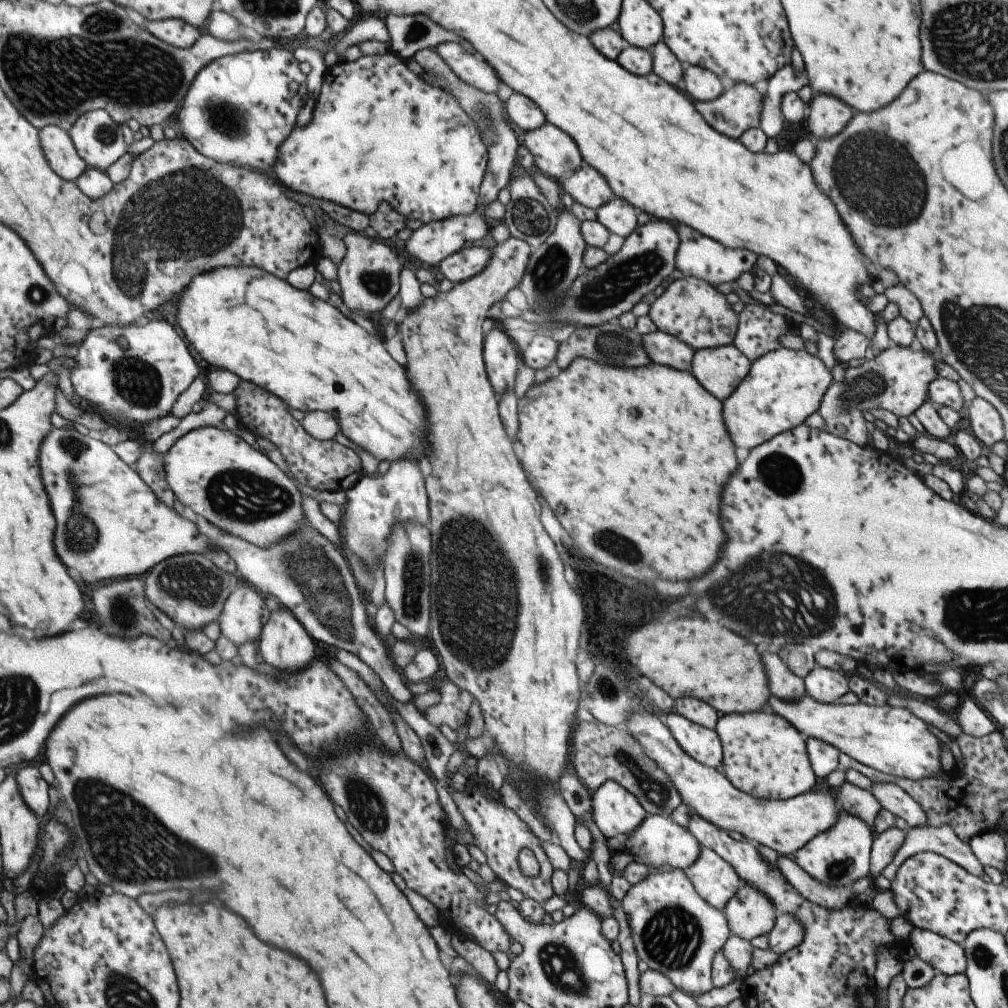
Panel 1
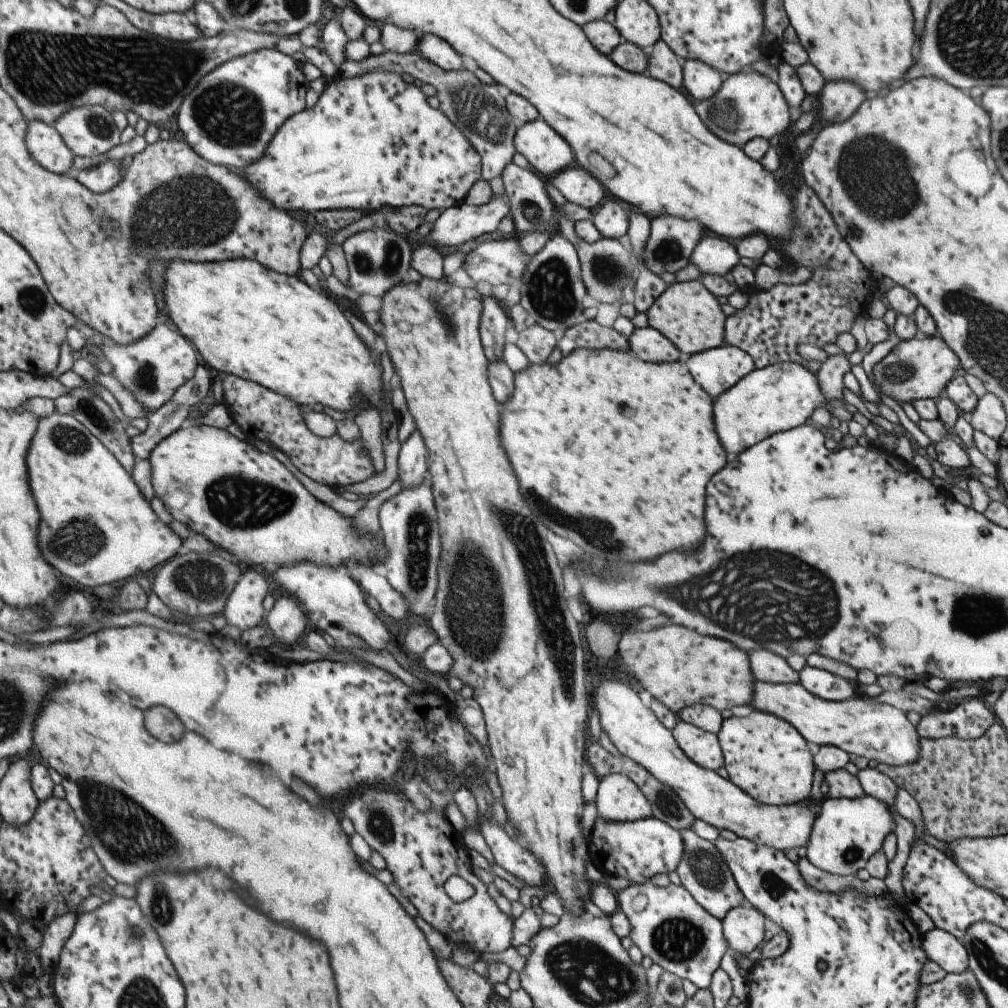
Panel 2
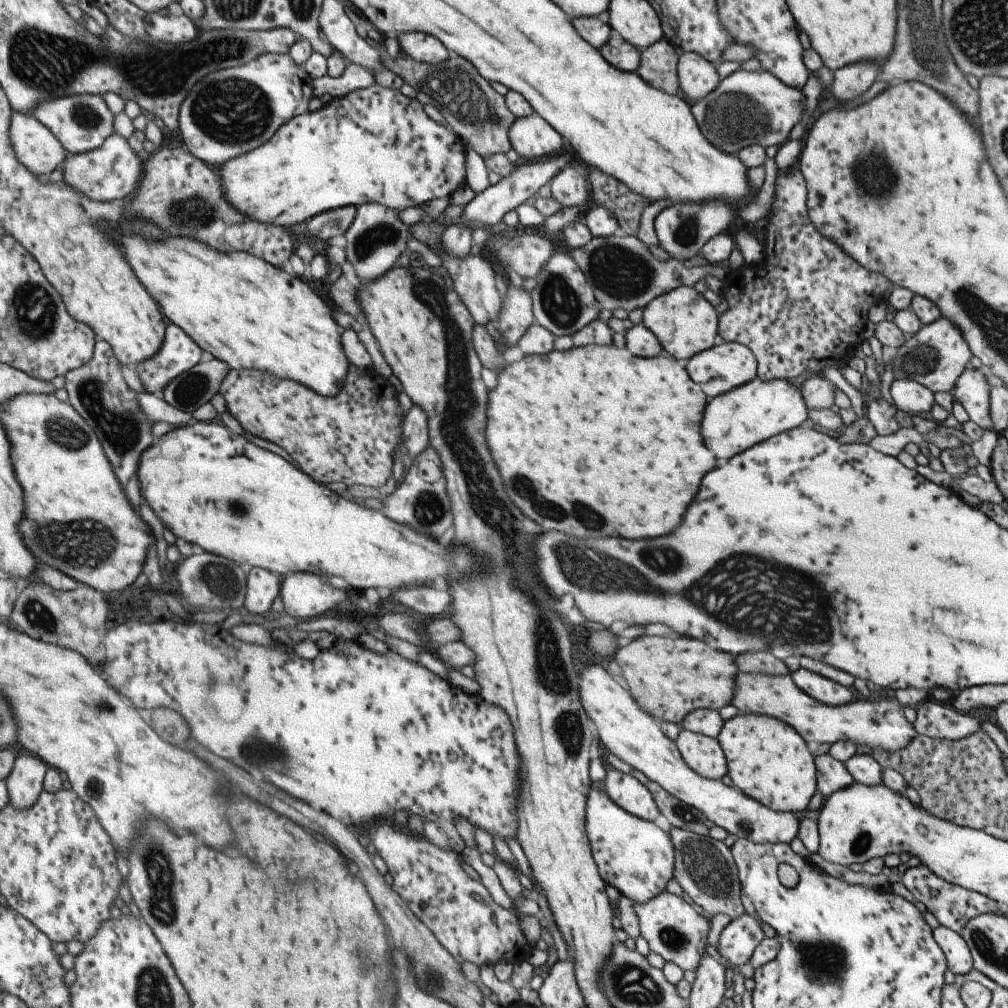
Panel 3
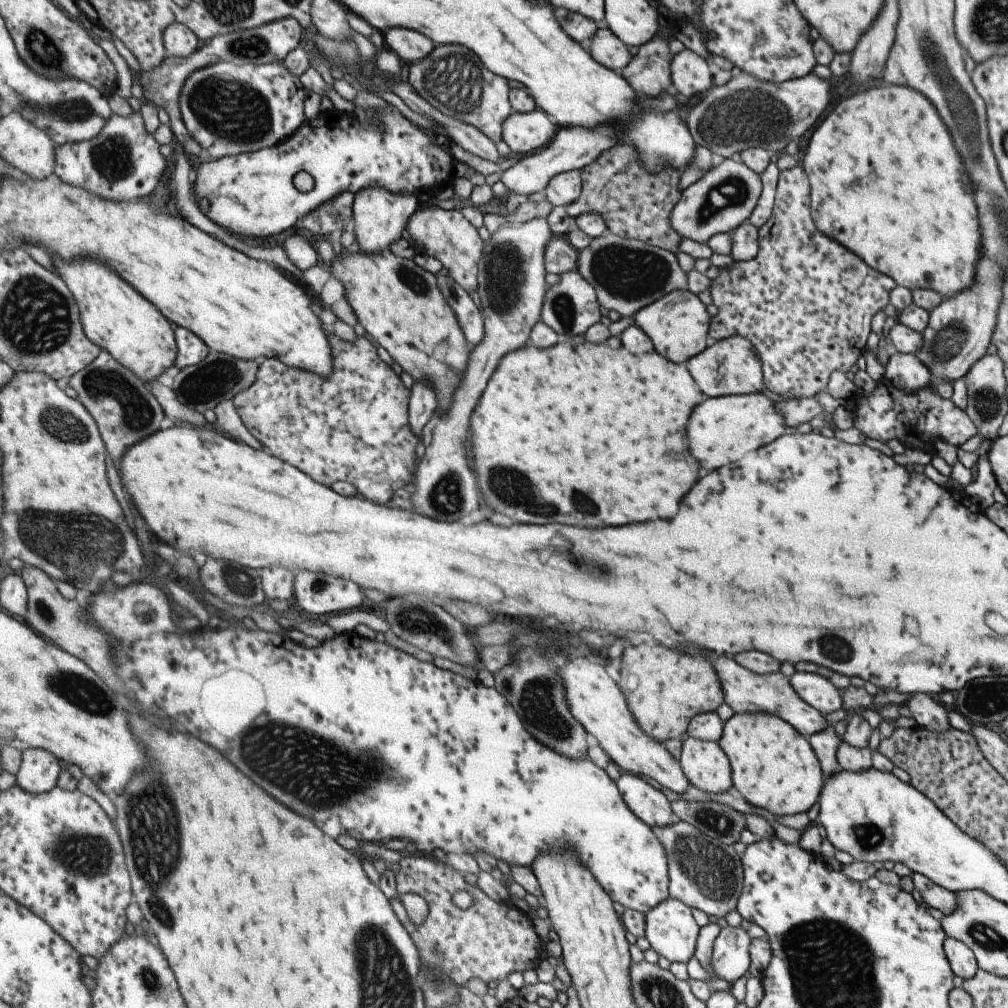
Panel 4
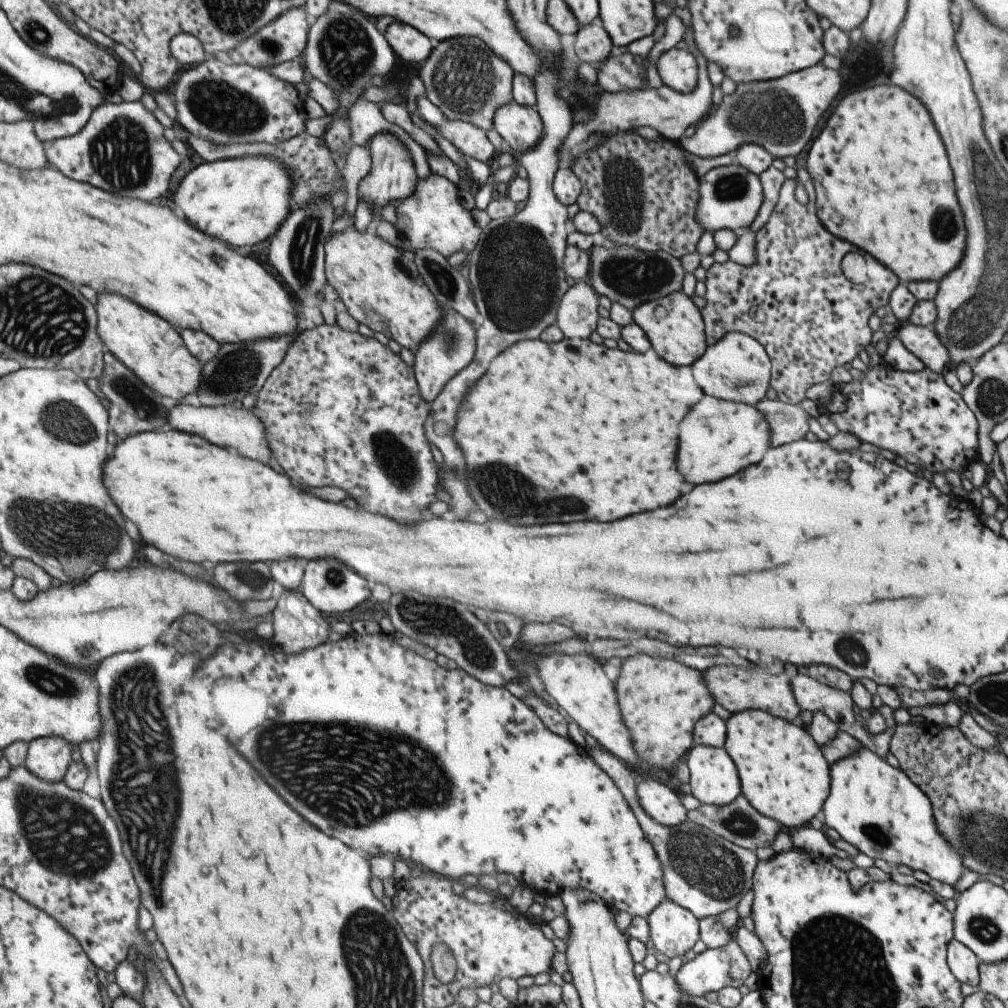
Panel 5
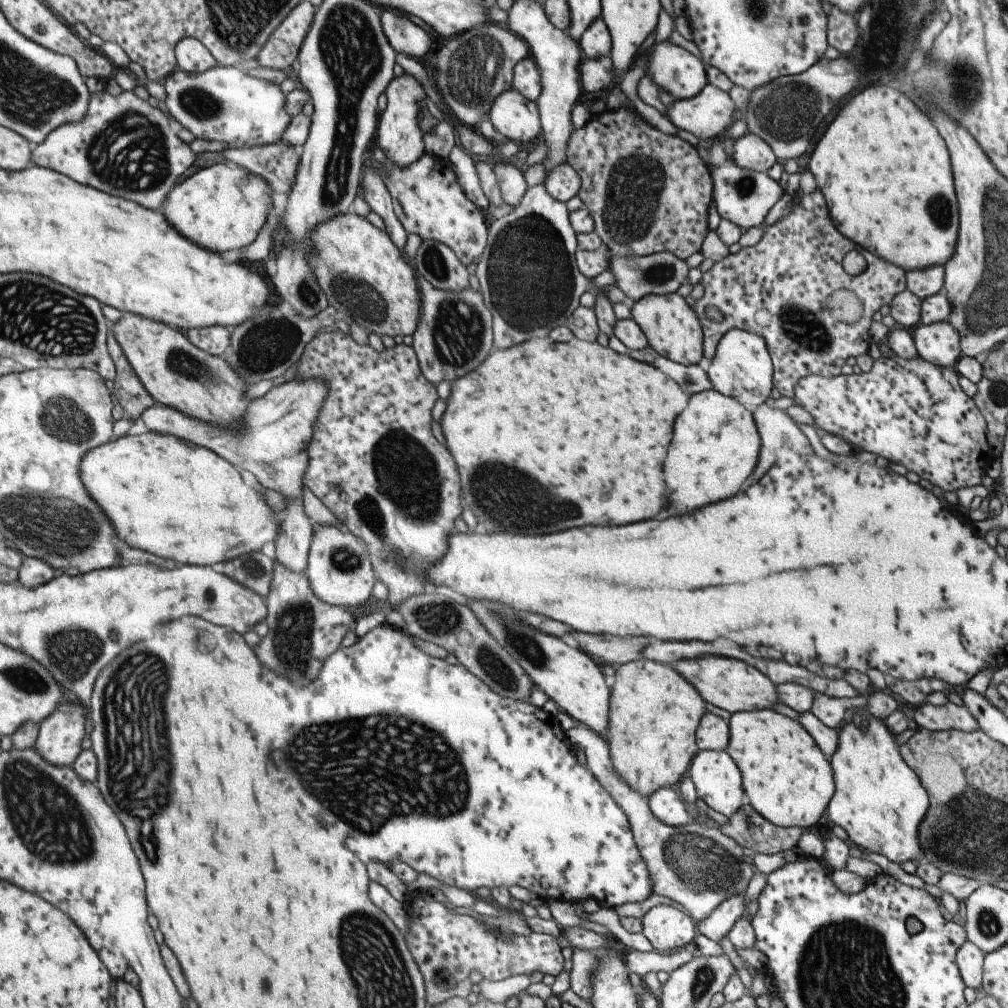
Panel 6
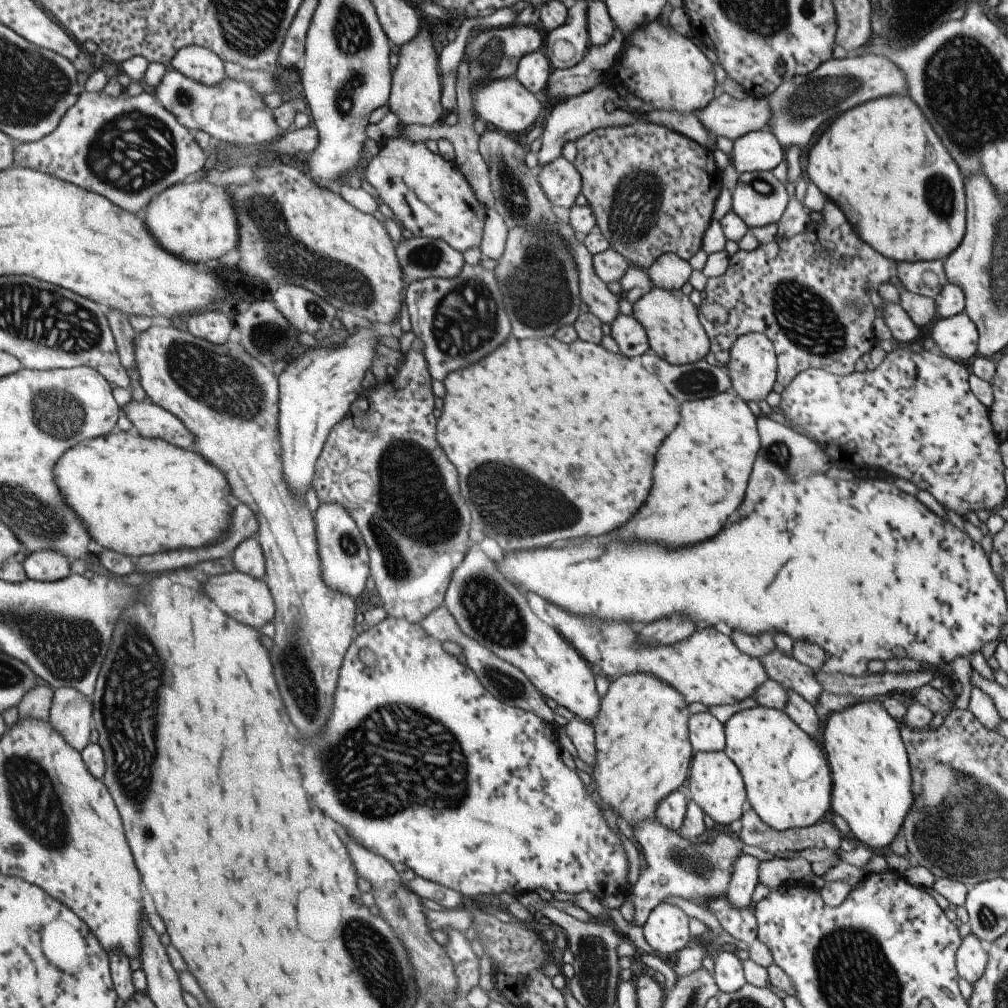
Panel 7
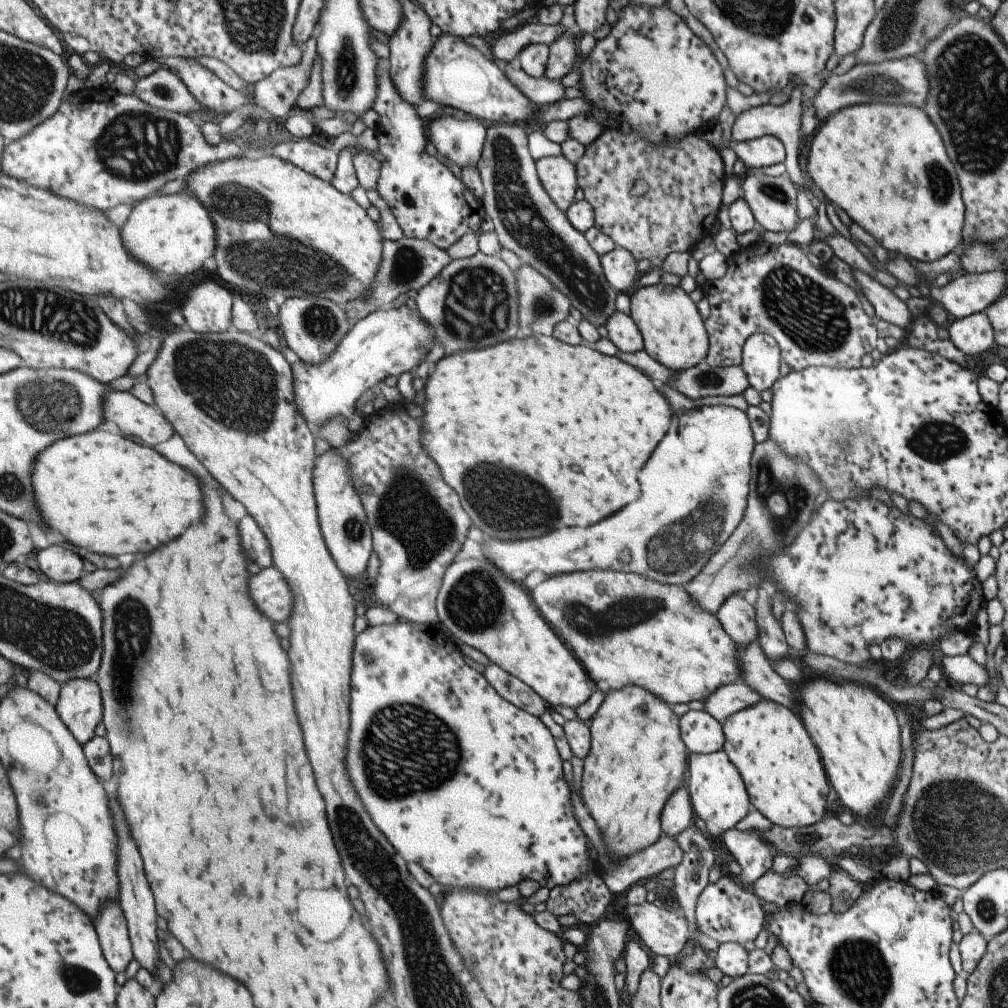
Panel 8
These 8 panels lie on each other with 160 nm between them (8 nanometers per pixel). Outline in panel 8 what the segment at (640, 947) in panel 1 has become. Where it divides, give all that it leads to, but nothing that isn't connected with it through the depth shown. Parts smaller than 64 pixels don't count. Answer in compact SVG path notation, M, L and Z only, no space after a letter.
M647 901L626 907L627 922L653 954L677 956L688 941L687 921L679 908L658 908Z

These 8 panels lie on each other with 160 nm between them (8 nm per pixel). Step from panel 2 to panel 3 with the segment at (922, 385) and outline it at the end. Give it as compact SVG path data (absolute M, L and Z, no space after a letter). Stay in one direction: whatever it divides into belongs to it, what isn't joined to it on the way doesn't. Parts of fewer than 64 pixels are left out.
M941 314L933 322L922 325L915 334L907 336L906 341L896 349L893 357L893 378L913 379L933 393L951 392L957 377L966 369L972 357L958 326Z

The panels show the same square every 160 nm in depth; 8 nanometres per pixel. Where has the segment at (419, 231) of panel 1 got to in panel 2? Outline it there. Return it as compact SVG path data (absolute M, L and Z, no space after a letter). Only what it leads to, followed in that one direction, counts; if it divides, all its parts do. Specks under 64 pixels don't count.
M492 194L491 198L482 205L466 205L459 202L446 208L440 216L434 220L431 236L431 244L436 248L441 246L459 246L471 238L477 238L481 234L489 234L497 228L499 220L508 214L508 198L502 195Z

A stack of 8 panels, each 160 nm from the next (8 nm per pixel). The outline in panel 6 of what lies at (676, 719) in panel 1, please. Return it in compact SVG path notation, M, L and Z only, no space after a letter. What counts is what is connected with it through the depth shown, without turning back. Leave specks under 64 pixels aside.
M725 750L697 751L691 757L687 776L693 783L697 798L703 800L711 810L715 810L723 816L731 817L734 812L739 810L741 804L745 803L739 769Z

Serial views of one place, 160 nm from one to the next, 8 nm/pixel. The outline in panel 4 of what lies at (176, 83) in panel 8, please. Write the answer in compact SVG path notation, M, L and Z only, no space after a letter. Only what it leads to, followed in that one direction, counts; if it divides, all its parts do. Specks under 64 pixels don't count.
M220 62L204 66L187 76L178 96L178 105L186 131L203 150L220 159L268 148L291 137L306 120L303 103L307 92L299 78L292 76L281 63L233 65Z

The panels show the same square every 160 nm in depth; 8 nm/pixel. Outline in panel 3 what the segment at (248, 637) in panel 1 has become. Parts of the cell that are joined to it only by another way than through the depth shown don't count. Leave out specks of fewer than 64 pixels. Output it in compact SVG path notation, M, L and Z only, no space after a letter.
M251 568L246 574L246 593L242 606L253 614L265 614L280 593L281 576L264 568Z

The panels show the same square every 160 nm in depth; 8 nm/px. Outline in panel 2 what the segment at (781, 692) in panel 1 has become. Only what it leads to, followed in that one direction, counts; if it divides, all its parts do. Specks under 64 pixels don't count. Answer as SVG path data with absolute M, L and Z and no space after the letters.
M757 650L747 656L749 668L754 680L766 683L797 683L798 672L795 672L786 659L767 650Z

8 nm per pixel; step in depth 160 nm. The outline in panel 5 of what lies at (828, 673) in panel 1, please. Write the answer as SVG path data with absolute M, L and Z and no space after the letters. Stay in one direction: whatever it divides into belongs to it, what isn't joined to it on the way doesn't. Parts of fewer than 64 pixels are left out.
M797 673L789 679L789 686L800 710L811 710L824 712L835 724L839 731L846 732L863 747L867 747L872 750L875 754L878 754L881 758L885 758L885 754L888 752L888 746L890 745L890 740L892 734L895 732L897 725L905 725L910 723L911 716L909 715L907 709L900 706L899 708L893 710L892 717L894 721L893 726L888 726L882 733L871 734L865 730L864 726L861 724L860 718L856 717L853 711L851 711L851 706L853 704L849 693L843 692L842 690L828 687L824 683L817 682L804 674Z

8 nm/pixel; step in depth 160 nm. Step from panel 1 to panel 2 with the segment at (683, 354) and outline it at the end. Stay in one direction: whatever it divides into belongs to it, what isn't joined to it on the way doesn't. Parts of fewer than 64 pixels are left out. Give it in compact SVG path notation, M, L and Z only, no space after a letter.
M649 326L635 327L626 339L629 352L645 362L673 362L682 356L667 338Z

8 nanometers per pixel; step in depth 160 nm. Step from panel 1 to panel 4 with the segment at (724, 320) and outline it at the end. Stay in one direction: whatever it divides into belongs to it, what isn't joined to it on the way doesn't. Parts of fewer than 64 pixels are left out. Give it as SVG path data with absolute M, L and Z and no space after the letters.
M687 290L665 294L656 302L642 307L632 318L633 325L649 338L654 352L671 363L685 364L707 347L709 314L697 296Z

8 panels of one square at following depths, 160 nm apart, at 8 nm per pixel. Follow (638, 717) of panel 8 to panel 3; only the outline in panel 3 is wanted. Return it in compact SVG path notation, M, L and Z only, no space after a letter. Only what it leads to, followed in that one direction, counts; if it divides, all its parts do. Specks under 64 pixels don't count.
M641 636L631 640L629 644L620 646L615 651L615 664L619 666L623 680L627 682L629 694L634 698L637 706L642 711L650 714L657 722L665 721L679 725L688 712L693 709L719 708L730 704L733 688L733 680L737 670L733 656L715 652L707 648L703 642L689 640L689 638L657 638L657 636Z

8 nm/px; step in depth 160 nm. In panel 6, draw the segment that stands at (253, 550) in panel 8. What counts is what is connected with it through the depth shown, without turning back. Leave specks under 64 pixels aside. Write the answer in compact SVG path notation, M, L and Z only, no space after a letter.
M260 550L250 552L225 562L222 573L264 598L271 584L272 561Z

